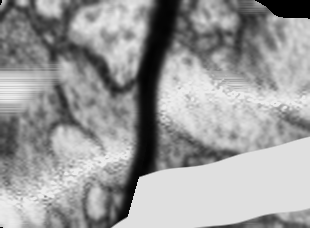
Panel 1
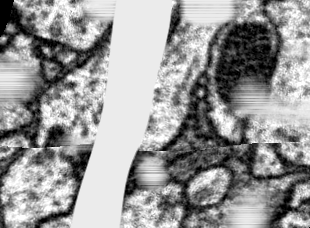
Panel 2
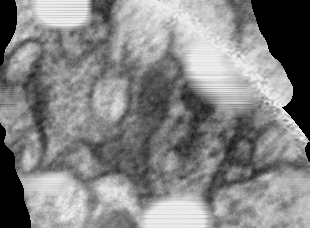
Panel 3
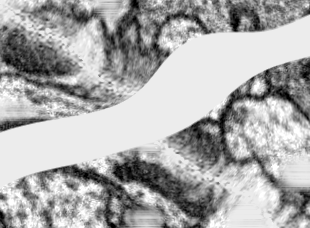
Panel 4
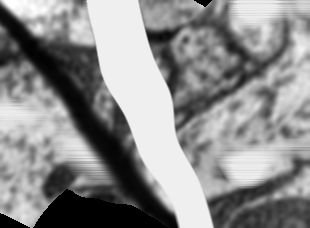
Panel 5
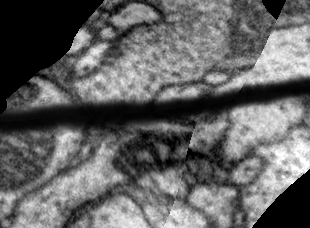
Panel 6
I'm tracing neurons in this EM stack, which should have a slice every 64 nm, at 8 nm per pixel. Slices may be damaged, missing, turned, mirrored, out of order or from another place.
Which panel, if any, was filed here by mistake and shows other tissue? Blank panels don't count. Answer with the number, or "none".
5

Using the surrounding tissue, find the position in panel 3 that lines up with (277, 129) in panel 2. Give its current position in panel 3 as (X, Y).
(56, 215)

